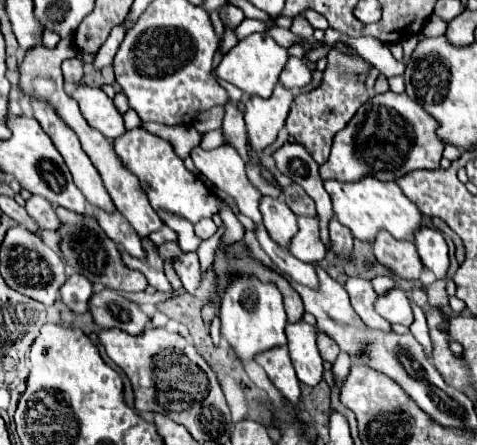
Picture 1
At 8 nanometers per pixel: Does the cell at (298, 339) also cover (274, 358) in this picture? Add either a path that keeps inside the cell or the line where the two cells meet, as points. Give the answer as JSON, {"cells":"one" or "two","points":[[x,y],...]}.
{"cells":"two","points":[[288,346],[288,352],[293,367],[295,368],[300,384],[302,384]]}

